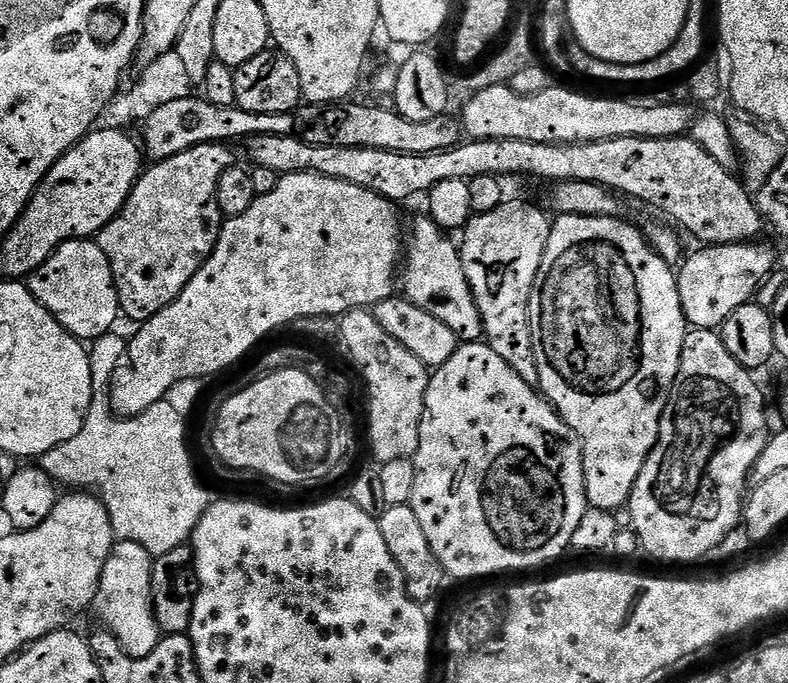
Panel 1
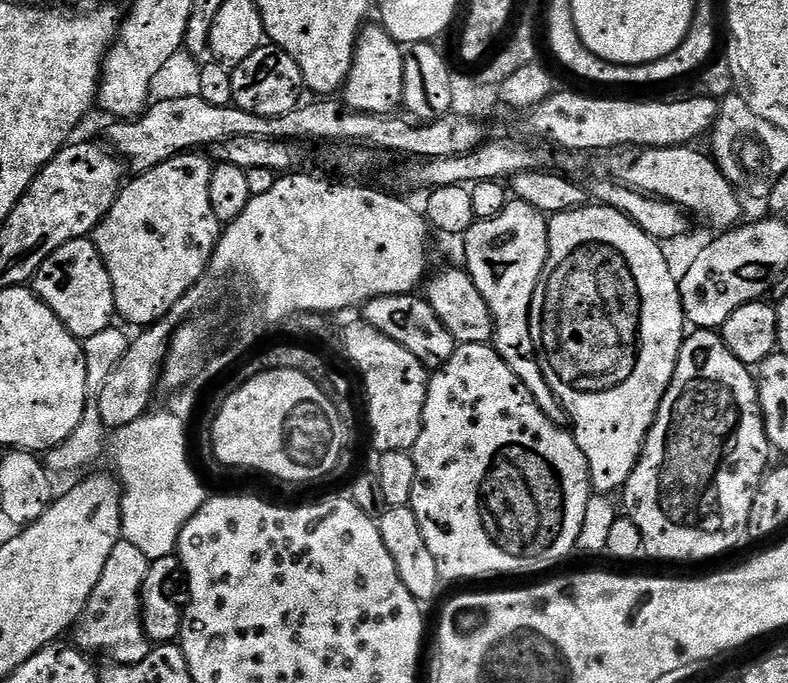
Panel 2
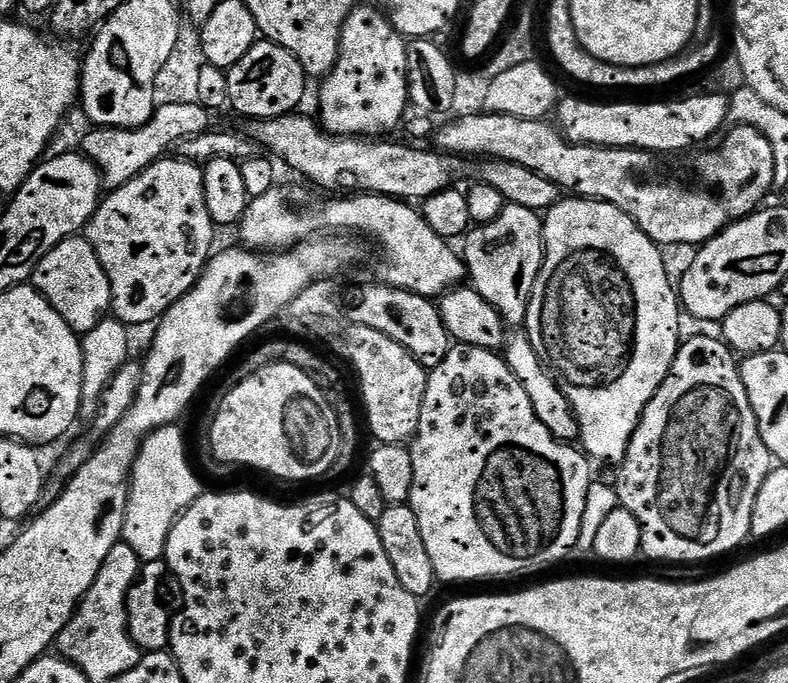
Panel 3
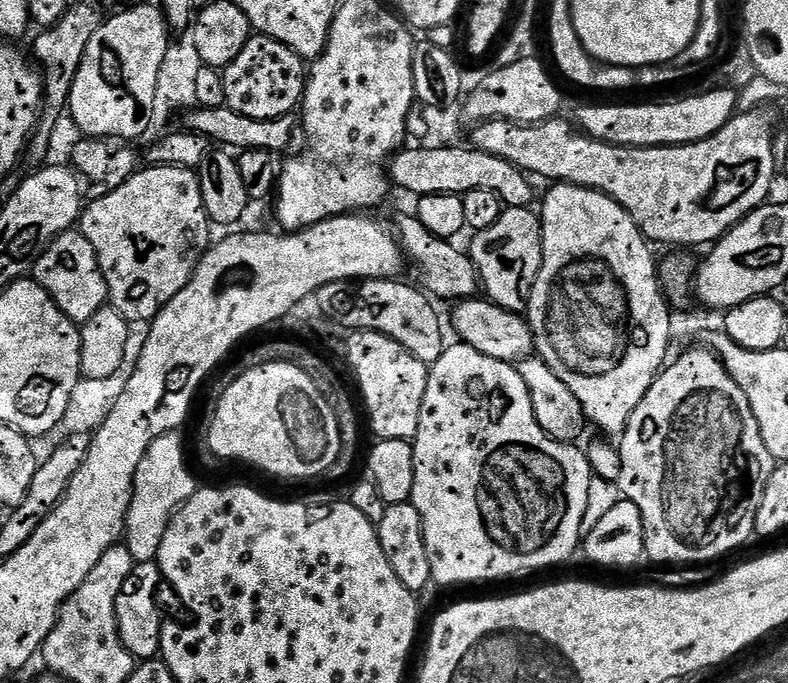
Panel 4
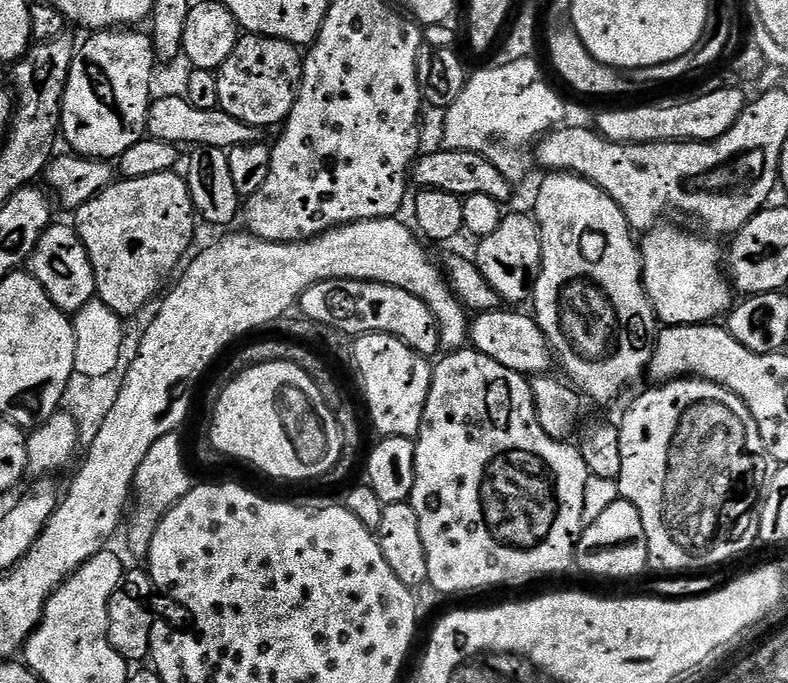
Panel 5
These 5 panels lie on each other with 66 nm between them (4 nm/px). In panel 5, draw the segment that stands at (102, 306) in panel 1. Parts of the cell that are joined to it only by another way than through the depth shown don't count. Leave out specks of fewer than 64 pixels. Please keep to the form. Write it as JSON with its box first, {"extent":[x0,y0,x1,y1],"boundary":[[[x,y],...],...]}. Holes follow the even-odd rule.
{"extent":[30,223,97,314],"boundary":[[[53,223],[42,234],[38,246],[32,251],[30,271],[46,294],[65,314],[75,314],[90,301],[97,299],[96,274],[90,254],[71,223]]]}

